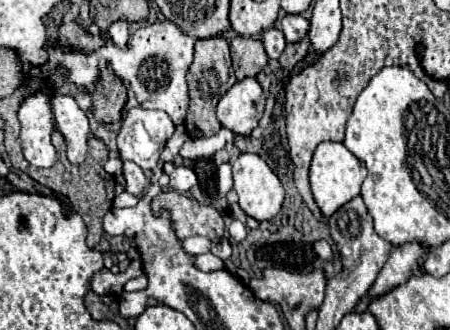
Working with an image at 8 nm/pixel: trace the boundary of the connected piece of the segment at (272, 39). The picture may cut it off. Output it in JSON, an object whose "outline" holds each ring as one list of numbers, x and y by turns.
{"outline":[[269,29,269,31,265,31,263,45,265,45,265,51,267,51,269,59,279,59,281,53,285,51,285,45,287,45,283,31,279,31,279,29]]}

